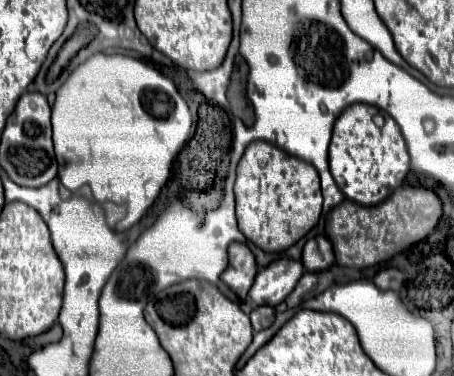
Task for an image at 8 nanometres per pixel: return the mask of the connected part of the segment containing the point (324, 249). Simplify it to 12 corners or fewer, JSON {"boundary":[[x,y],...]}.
{"boundary":[[326,236],[306,242],[302,262],[306,270],[326,270],[334,264]]}

